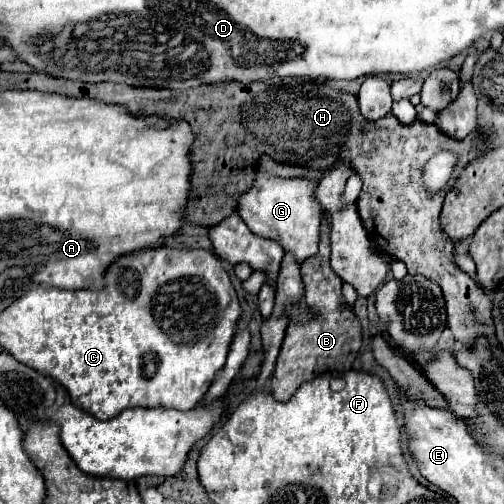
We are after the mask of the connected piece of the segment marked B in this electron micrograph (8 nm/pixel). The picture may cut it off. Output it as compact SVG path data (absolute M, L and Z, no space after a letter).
M322 222L320 230L320 250L316 256L310 256L302 262L302 280L306 284L304 304L312 310L312 320L292 322L286 330L280 356L276 362L274 378L270 390L276 400L288 400L302 382L312 380L318 372L328 372L336 368L336 372L344 372L352 368L356 354L360 352L362 334L360 320L354 310L346 304L342 296L342 280L330 266L330 222Z

